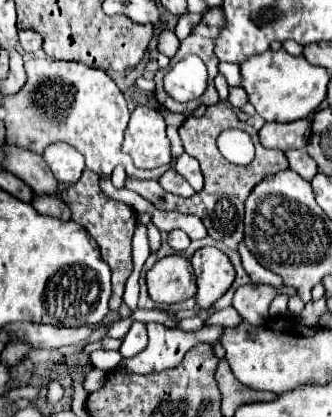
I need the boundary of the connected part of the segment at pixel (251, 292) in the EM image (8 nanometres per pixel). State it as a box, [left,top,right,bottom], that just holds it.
[232,283,286,325]

